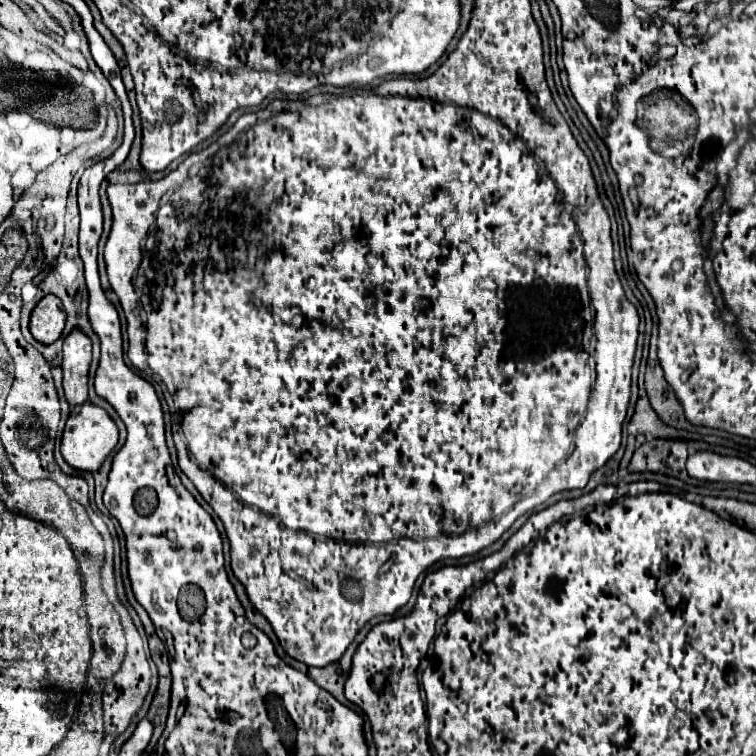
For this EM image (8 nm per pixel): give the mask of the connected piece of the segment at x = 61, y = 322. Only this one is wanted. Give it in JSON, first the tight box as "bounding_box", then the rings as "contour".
{"bounding_box":[29,296,65,344],"contour":[[[45,296],[35,306],[29,328],[33,338],[41,344],[53,344],[59,340],[65,328],[65,310],[61,308],[61,300],[57,300],[57,296]]]}

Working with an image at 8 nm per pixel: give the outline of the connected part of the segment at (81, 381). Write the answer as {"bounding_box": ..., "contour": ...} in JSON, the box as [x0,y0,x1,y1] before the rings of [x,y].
{"bounding_box":[63,332,91,406],"contour":[[[73,332],[63,344],[63,390],[69,406],[87,402],[87,372],[91,364],[91,340]]]}

